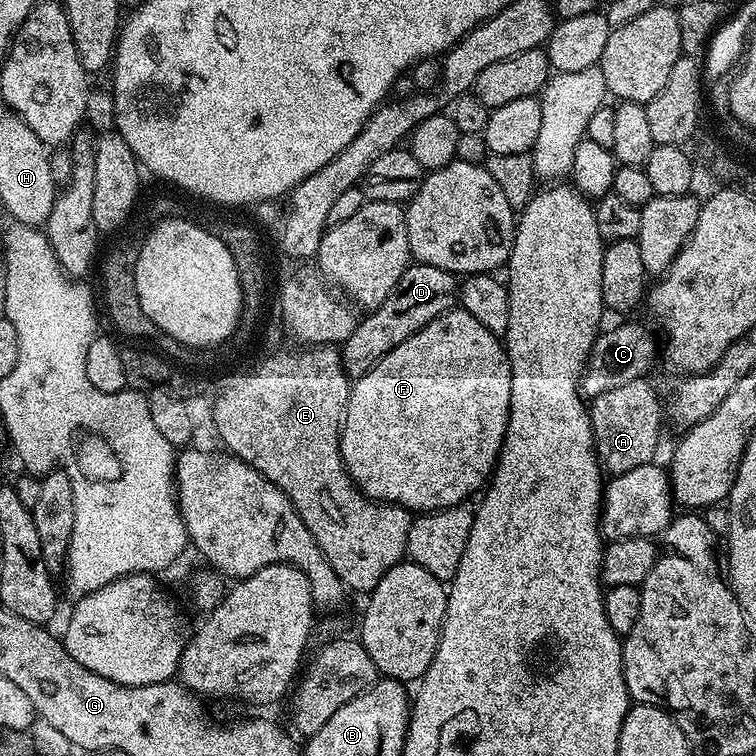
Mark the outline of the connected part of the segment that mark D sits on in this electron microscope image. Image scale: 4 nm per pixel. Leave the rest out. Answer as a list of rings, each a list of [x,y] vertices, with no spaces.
[[[409,263],[402,278],[398,278],[398,286],[394,286],[386,302],[382,302],[382,306],[371,309],[365,315],[368,317],[365,320],[363,317],[357,323],[354,334],[350,334],[350,338],[346,338],[346,342],[340,348],[340,357],[346,374],[350,378],[366,374],[383,356],[390,354],[394,346],[402,346],[402,342],[406,342],[410,334],[418,334],[422,326],[438,318],[443,312],[449,312],[457,307],[457,304],[458,280],[453,273],[438,270],[438,266]]]

